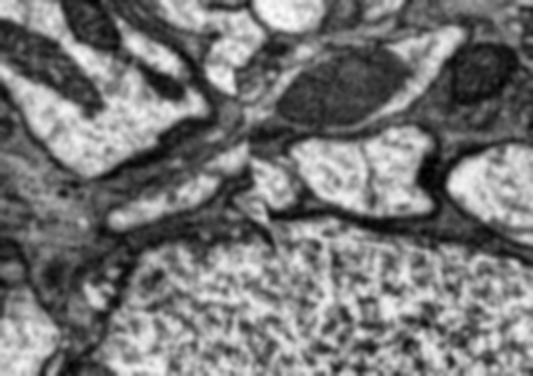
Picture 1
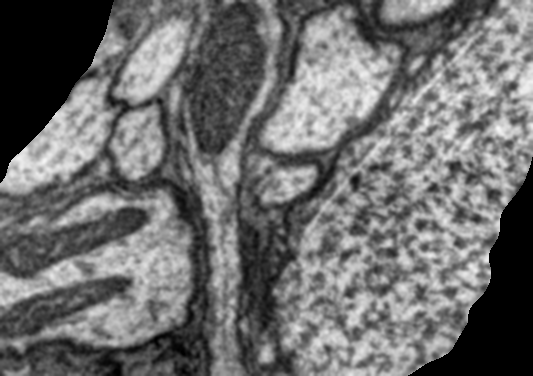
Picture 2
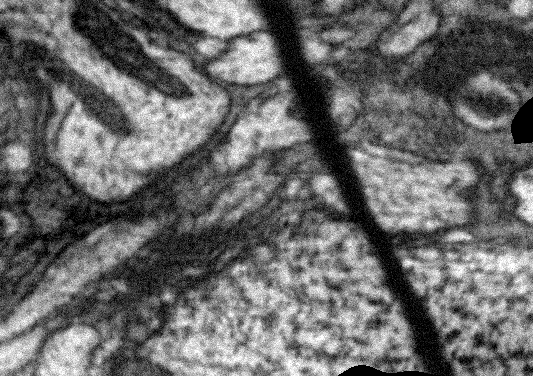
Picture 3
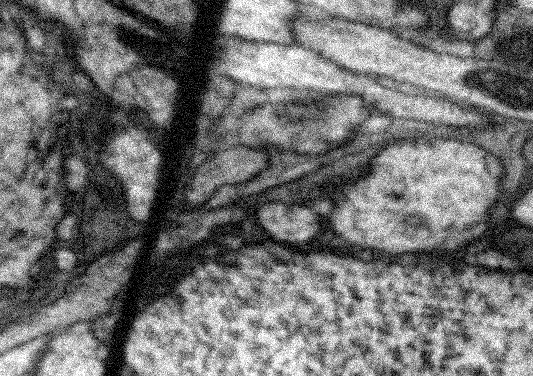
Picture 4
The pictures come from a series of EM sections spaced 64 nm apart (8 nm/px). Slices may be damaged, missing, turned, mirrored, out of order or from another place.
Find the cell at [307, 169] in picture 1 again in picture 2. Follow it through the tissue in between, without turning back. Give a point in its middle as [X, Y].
[342, 80]

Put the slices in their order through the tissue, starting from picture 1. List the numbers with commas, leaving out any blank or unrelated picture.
1, 2, 3, 4

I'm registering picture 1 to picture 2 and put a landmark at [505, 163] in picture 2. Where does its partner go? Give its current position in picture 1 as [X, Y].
[411, 374]

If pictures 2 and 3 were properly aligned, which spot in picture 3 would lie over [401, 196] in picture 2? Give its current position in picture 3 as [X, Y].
[377, 287]

